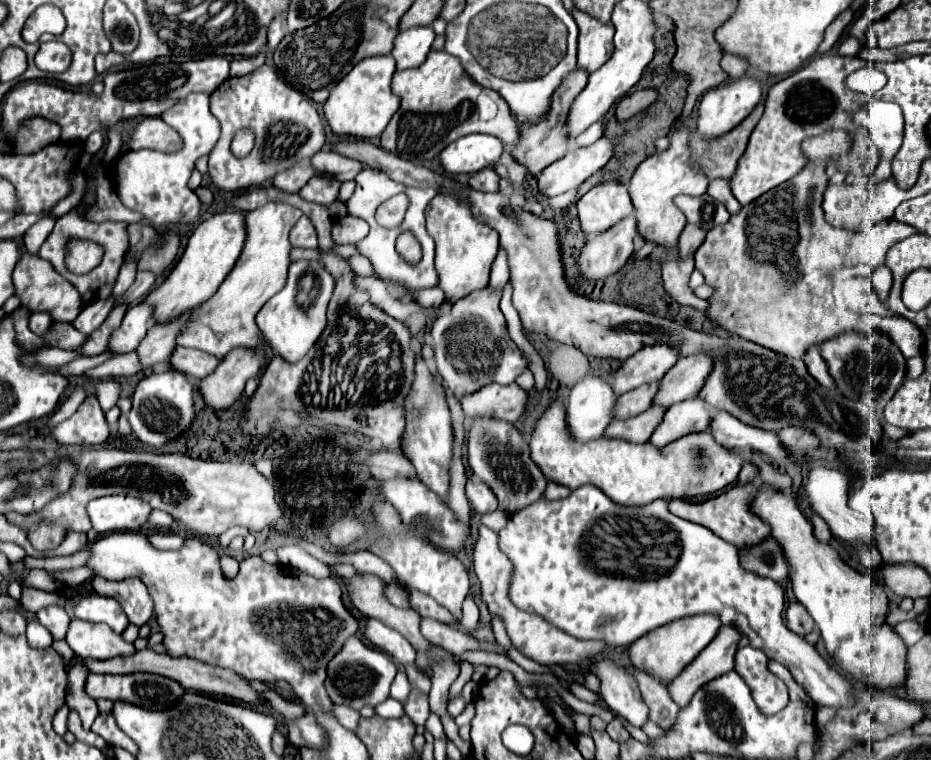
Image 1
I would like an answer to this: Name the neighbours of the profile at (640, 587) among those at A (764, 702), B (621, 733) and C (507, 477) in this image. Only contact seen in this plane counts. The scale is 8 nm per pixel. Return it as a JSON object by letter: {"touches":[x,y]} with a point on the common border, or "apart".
{"A":{"touches":[760,649]},"B":"apart","C":{"touches":[526,505]}}

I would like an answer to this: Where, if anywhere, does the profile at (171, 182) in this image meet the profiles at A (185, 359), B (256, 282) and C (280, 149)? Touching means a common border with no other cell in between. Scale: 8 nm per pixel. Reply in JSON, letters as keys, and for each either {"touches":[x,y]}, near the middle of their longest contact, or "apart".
{"A":"apart","B":"apart","C":{"touches":[217,121]}}

